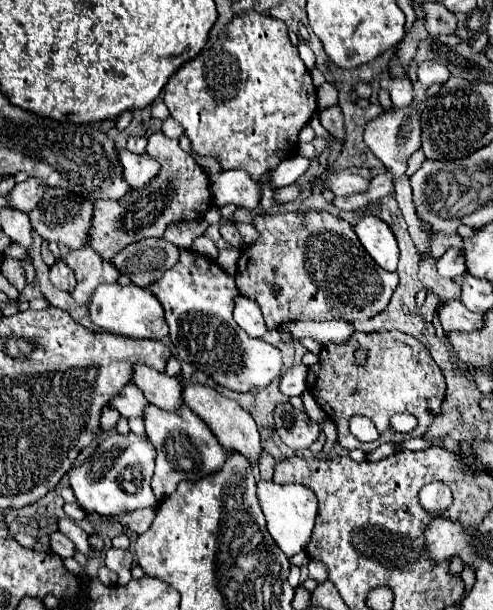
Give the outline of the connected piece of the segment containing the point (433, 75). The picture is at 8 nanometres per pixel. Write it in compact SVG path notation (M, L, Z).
M423 61L417 65L417 77L423 85L435 85L445 83L449 79L449 69L435 61Z

